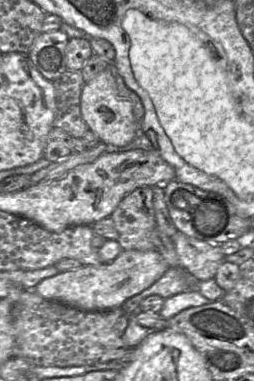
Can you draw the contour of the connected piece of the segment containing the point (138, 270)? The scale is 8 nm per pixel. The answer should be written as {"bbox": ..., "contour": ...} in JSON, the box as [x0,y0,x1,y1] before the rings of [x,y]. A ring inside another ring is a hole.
{"bbox":[35,249,170,311],"contour":[[[155,249],[123,250],[113,261],[98,266],[83,265],[72,271],[39,282],[35,291],[43,298],[60,302],[83,311],[107,311],[123,304],[158,281],[170,268],[163,256]]]}

